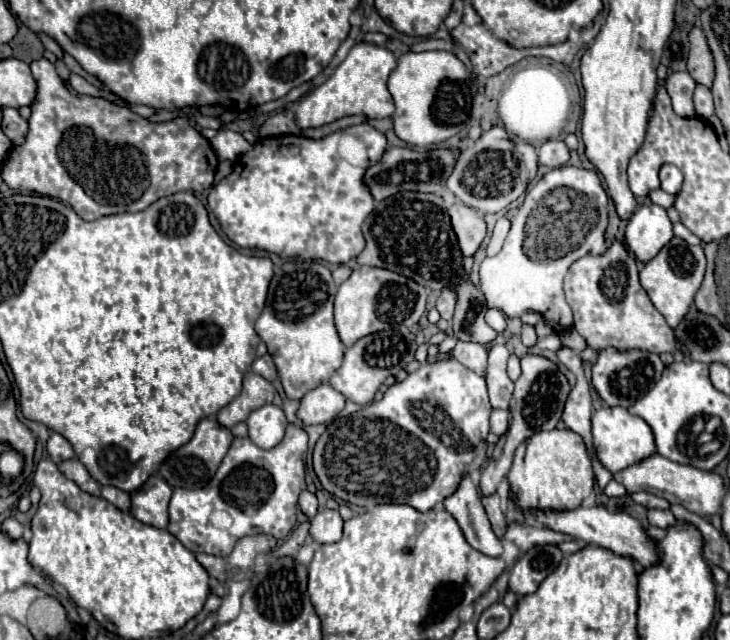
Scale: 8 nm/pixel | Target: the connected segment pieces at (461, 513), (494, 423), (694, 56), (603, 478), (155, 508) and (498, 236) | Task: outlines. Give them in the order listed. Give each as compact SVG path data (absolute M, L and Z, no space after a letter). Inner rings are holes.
M464 477L456 493L444 501L444 509L456 519L466 541L474 549L490 557L502 553L502 543L490 529L490 521L480 503L480 493L470 477Z
M494 409L492 415L490 415L490 431L496 433L498 437L502 437L508 429L508 417L510 413L504 411L504 409Z
M692 27L688 33L690 55L688 55L688 73L696 83L712 87L714 79L714 61L712 53L706 45L706 37L700 27Z
M592 455L592 459L594 459L594 473L596 473L596 481L598 481L598 487L600 489L604 489L606 487L606 483L608 481L612 481L614 477L612 477L612 473L608 471L608 469L604 469L600 463L598 463L598 459Z
M152 475L140 491L130 495L132 515L146 525L166 529L170 523L170 515L168 515L170 497L172 497L172 487L166 485L162 477Z
M501 217L496 221L492 237L486 248L487 256L494 256L500 251L510 230L510 225L510 221L506 217Z

